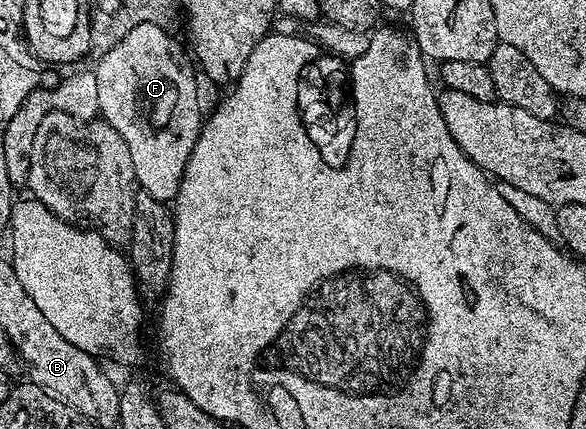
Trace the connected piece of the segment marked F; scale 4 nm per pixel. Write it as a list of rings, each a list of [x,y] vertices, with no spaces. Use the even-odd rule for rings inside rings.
[[[140,24],[131,26],[121,35],[122,38],[111,50],[106,50],[93,67],[96,76],[97,95],[99,97],[98,113],[128,144],[128,156],[132,156],[134,181],[150,197],[166,202],[178,195],[180,180],[184,168],[188,164],[188,156],[192,156],[192,148],[202,131],[204,110],[198,107],[198,84],[194,80],[196,66],[182,51],[180,43],[169,30],[156,24]]]

